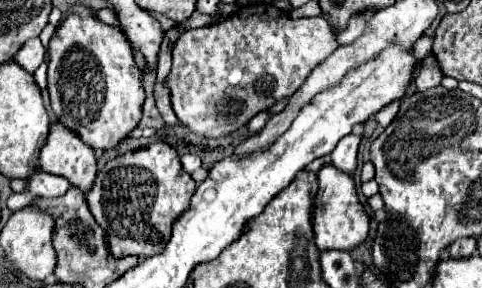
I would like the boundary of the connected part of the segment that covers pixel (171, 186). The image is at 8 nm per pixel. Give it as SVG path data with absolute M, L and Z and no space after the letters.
M154 142L136 152L126 152L122 156L108 160L106 166L98 172L94 186L88 190L86 202L96 222L104 230L108 230L108 246L116 258L124 258L130 254L146 258L152 254L160 254L164 250L164 246L172 236L172 222L188 208L194 190L196 190L196 182L182 168L178 152L166 142Z

